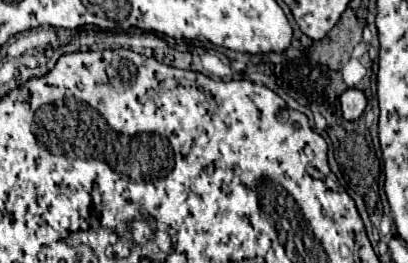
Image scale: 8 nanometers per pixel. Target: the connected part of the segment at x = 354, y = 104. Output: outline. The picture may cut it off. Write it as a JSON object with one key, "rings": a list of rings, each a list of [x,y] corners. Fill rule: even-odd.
{"rings":[[[349,88],[341,94],[341,110],[343,110],[345,120],[351,120],[351,122],[359,120],[365,106],[367,106],[367,100],[365,100],[365,94],[361,90]]]}

